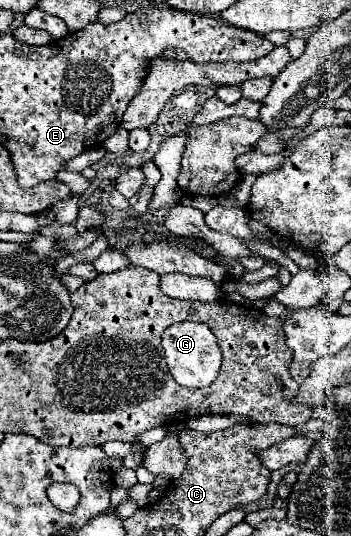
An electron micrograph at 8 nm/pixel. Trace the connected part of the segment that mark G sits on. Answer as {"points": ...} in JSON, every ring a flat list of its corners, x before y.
{"points":[[179,322,163,332,163,350,171,376,177,384,187,388,209,386,221,368,221,350,217,346,215,334,201,322]]}

